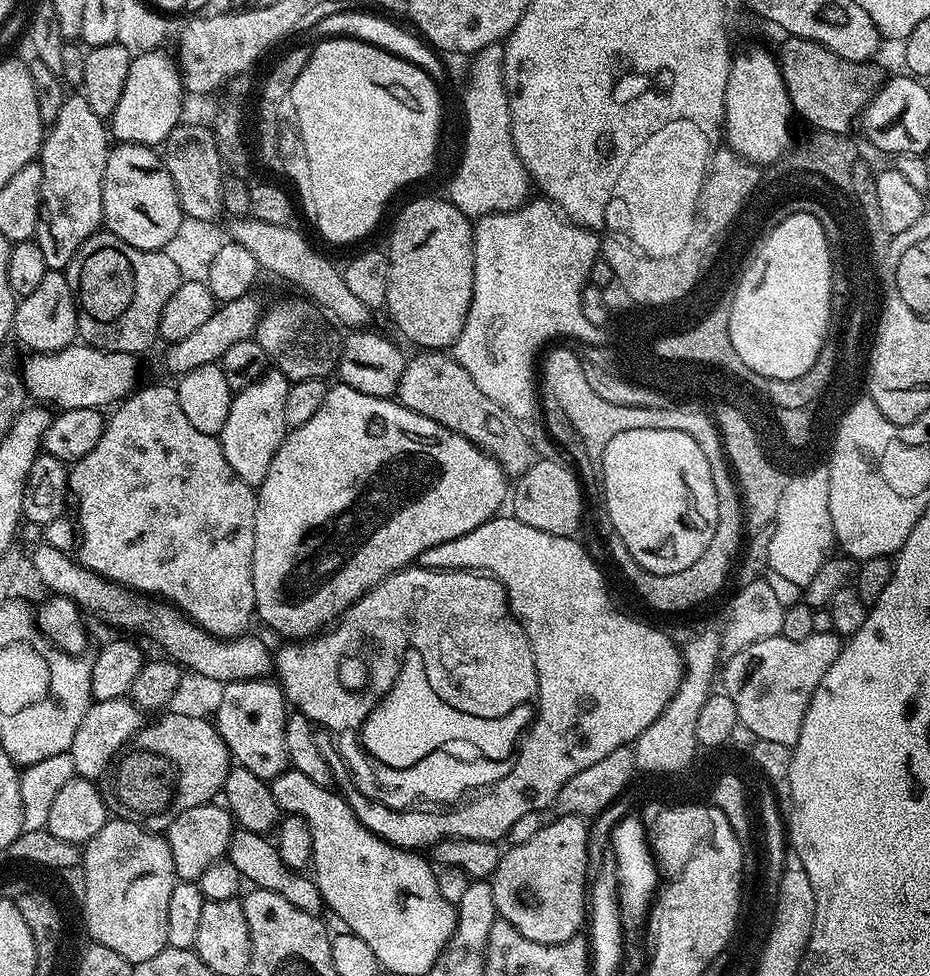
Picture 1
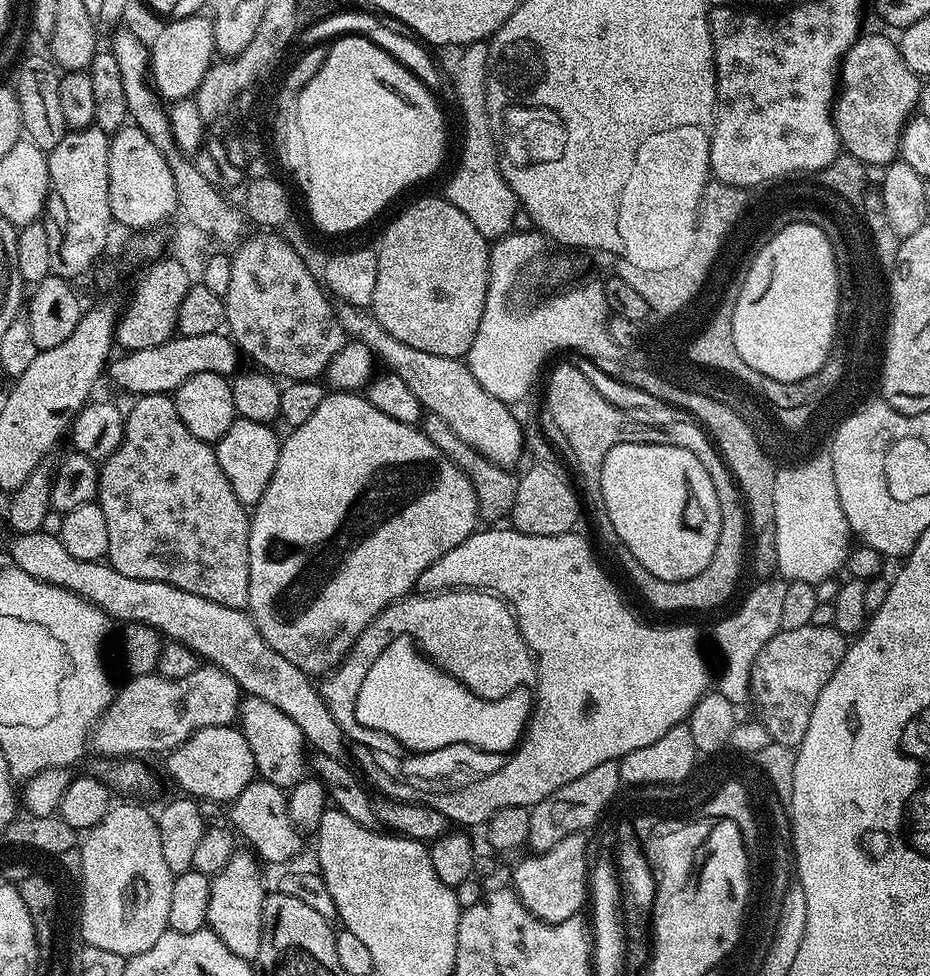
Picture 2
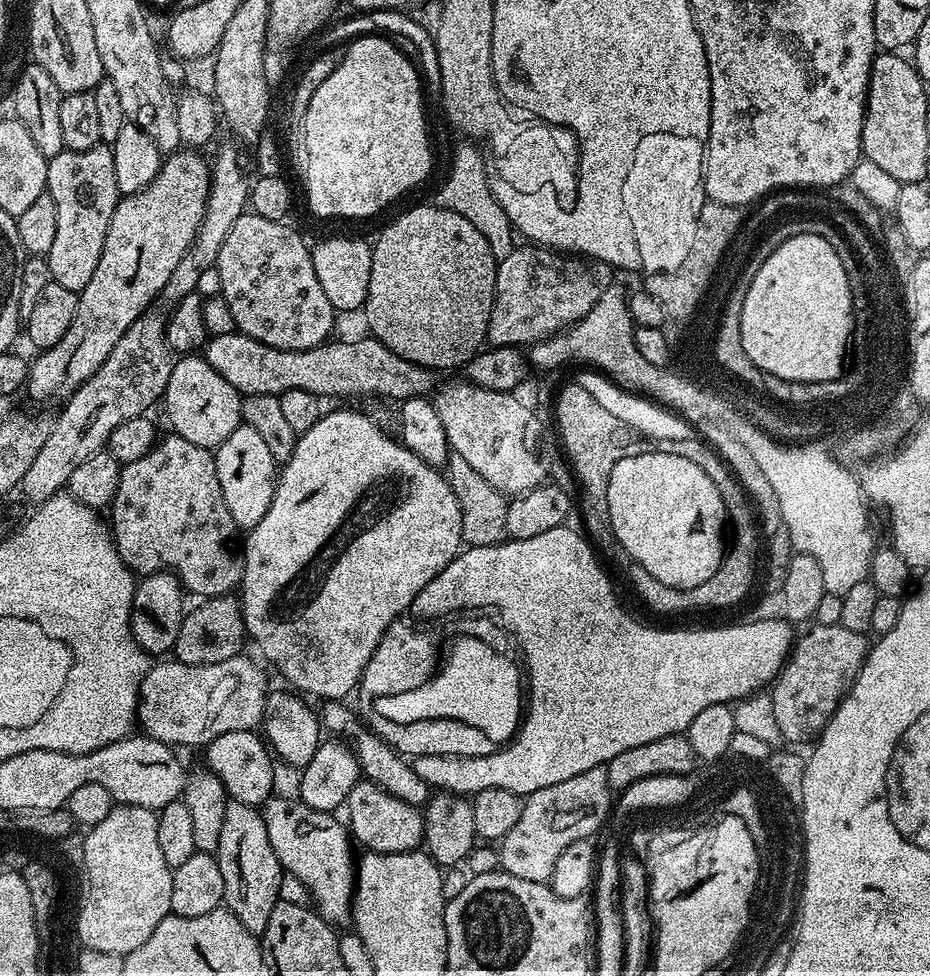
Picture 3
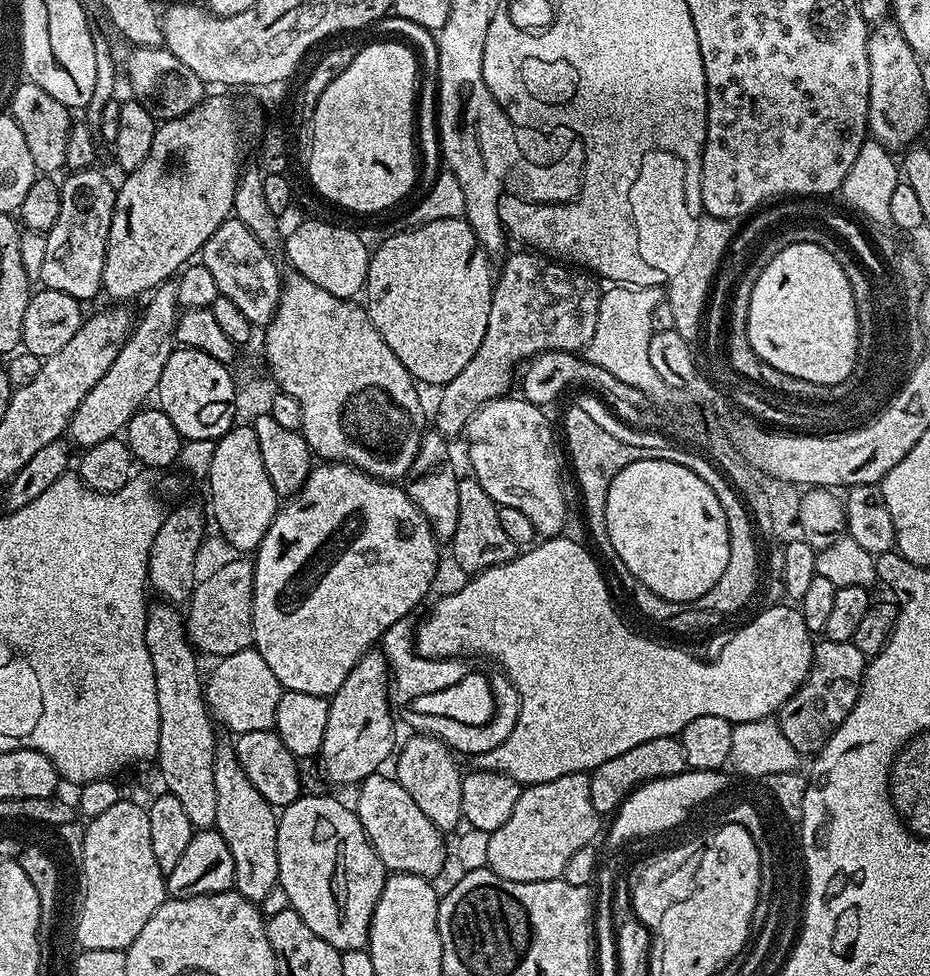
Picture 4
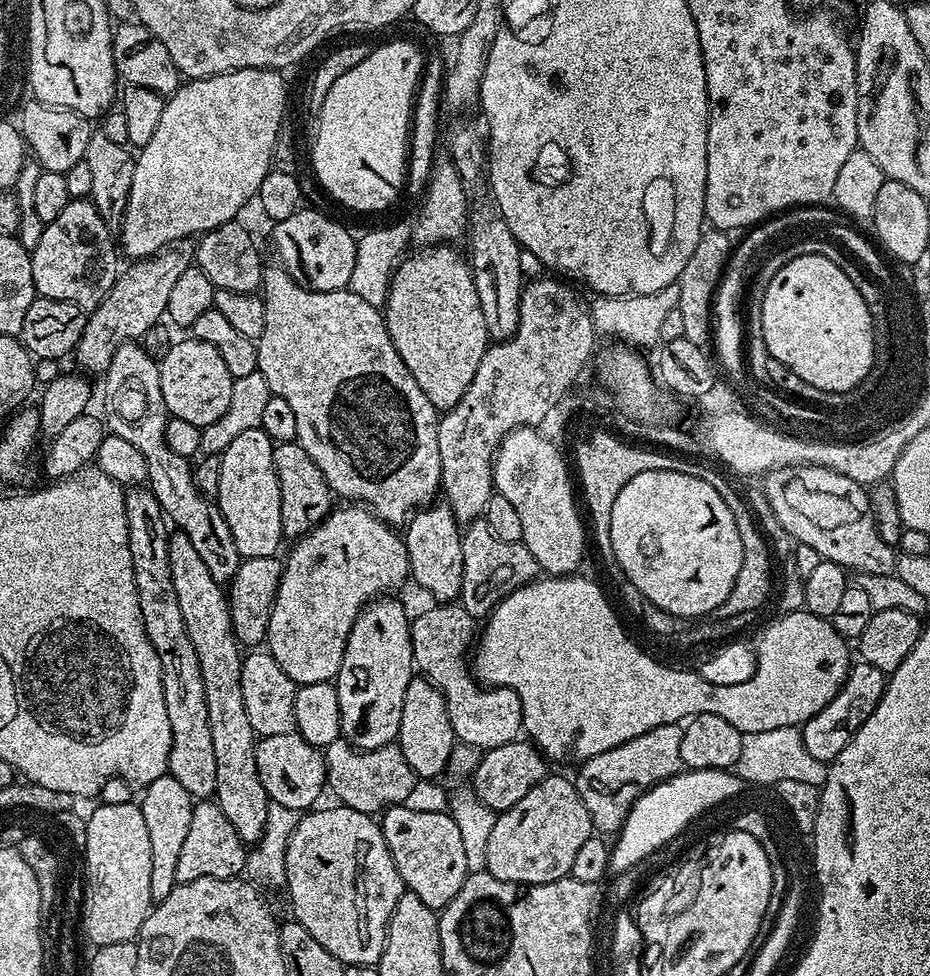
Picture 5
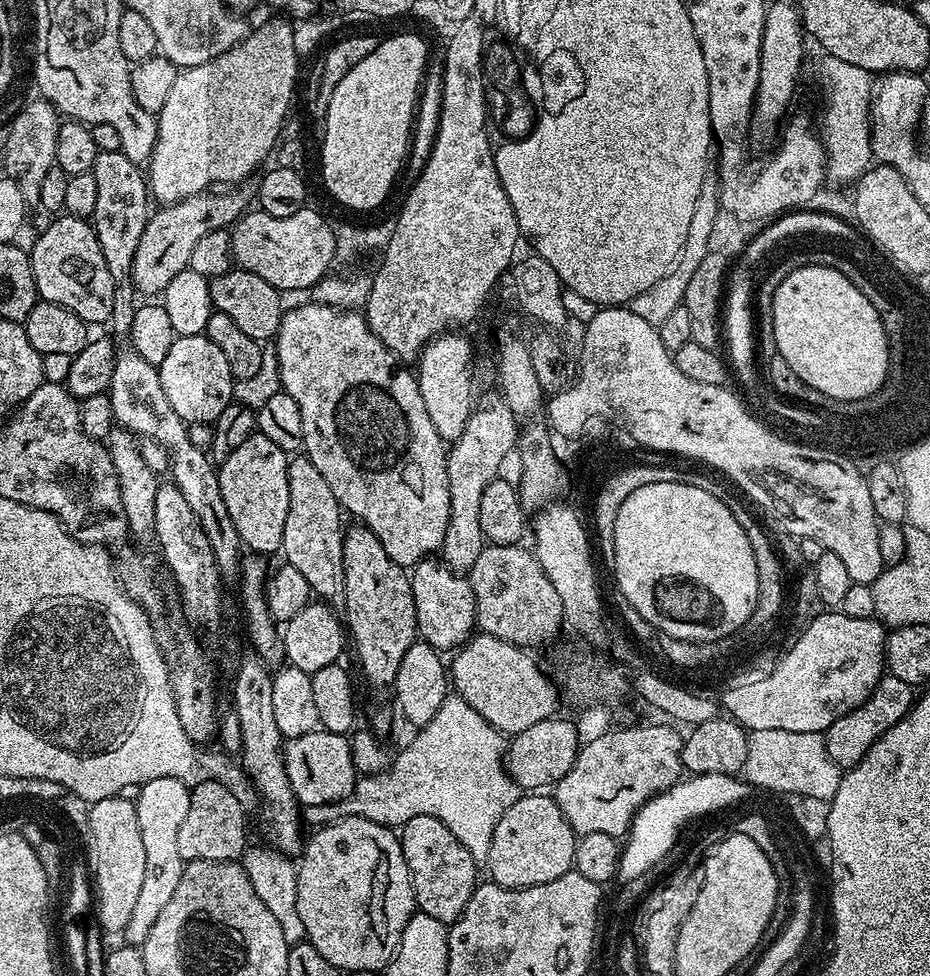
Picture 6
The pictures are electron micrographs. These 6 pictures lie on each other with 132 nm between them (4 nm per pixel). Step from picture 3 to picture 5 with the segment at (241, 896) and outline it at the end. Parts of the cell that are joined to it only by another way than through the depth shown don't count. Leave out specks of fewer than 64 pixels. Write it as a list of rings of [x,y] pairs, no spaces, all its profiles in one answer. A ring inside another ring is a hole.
[[[181,530],[173,531],[168,537],[168,549],[170,550],[170,578],[174,578],[174,590],[178,593],[178,607],[182,610],[182,622],[186,622],[186,634],[190,634],[190,643],[194,646],[194,654],[198,654],[198,667],[202,670],[202,686],[206,686],[206,710],[210,714],[210,742],[214,742],[214,763],[218,766],[218,782],[216,783],[214,799],[222,810],[222,814],[226,814],[226,818],[230,818],[230,826],[234,826],[234,830],[238,830],[238,838],[246,846],[251,846],[256,843],[256,839],[264,832],[270,801],[266,790],[262,786],[262,778],[258,778],[258,762],[256,761],[256,741],[258,737],[254,726],[250,726],[250,718],[246,715],[246,702],[242,702],[242,646],[236,640],[235,634],[232,633],[232,619],[228,614],[228,600],[225,589],[214,580],[209,568],[202,562],[201,555],[194,550],[190,538]]]

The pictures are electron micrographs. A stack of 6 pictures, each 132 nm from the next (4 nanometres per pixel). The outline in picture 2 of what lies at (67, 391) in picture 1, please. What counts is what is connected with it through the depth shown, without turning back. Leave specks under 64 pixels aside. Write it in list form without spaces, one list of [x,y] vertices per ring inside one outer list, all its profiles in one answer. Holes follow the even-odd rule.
[[[223,331],[198,334],[194,338],[176,334],[171,340],[162,342],[162,346],[150,346],[150,350],[125,351],[120,355],[124,356],[117,355],[107,365],[107,379],[112,379],[122,391],[133,392],[133,397],[136,398],[175,393],[182,382],[186,382],[186,378],[194,378],[194,374],[213,372],[219,376],[231,377],[241,367],[240,360],[242,361],[237,344]]]

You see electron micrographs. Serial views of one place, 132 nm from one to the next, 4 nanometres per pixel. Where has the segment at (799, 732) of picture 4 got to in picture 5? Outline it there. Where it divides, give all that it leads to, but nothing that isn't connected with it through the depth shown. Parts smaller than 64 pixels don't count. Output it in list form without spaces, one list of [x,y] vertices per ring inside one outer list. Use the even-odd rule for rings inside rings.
[[[863,662],[853,663],[838,694],[834,694],[834,698],[830,698],[830,702],[826,702],[826,706],[822,706],[822,710],[818,710],[818,714],[814,714],[814,718],[807,720],[800,728],[802,742],[806,742],[806,751],[812,757],[818,758],[818,762],[831,764],[835,756],[842,754],[846,742],[854,738],[862,722],[866,722],[866,718],[874,714],[884,693],[885,683],[886,673],[882,670]]]

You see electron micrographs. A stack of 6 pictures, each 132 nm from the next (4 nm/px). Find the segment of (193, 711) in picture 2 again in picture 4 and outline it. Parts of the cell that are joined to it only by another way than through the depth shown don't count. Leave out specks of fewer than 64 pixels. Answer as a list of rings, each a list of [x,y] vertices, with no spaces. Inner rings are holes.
[[[250,647],[217,659],[215,664],[216,669],[209,676],[207,673],[204,684],[204,699],[213,717],[218,718],[221,725],[224,723],[232,734],[275,729],[282,689],[278,678],[274,678],[274,670],[266,666],[266,658],[262,658],[255,647]]]

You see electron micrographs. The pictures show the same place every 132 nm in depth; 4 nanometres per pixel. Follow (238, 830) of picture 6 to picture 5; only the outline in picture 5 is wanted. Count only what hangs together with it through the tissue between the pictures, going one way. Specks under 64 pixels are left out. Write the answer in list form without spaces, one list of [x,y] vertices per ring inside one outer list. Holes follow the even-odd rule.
[[[215,799],[193,803],[190,814],[190,830],[182,842],[182,854],[178,854],[177,884],[194,882],[194,878],[222,878],[230,880],[244,871],[246,845],[238,838],[238,830],[230,826],[230,818],[222,814]]]

